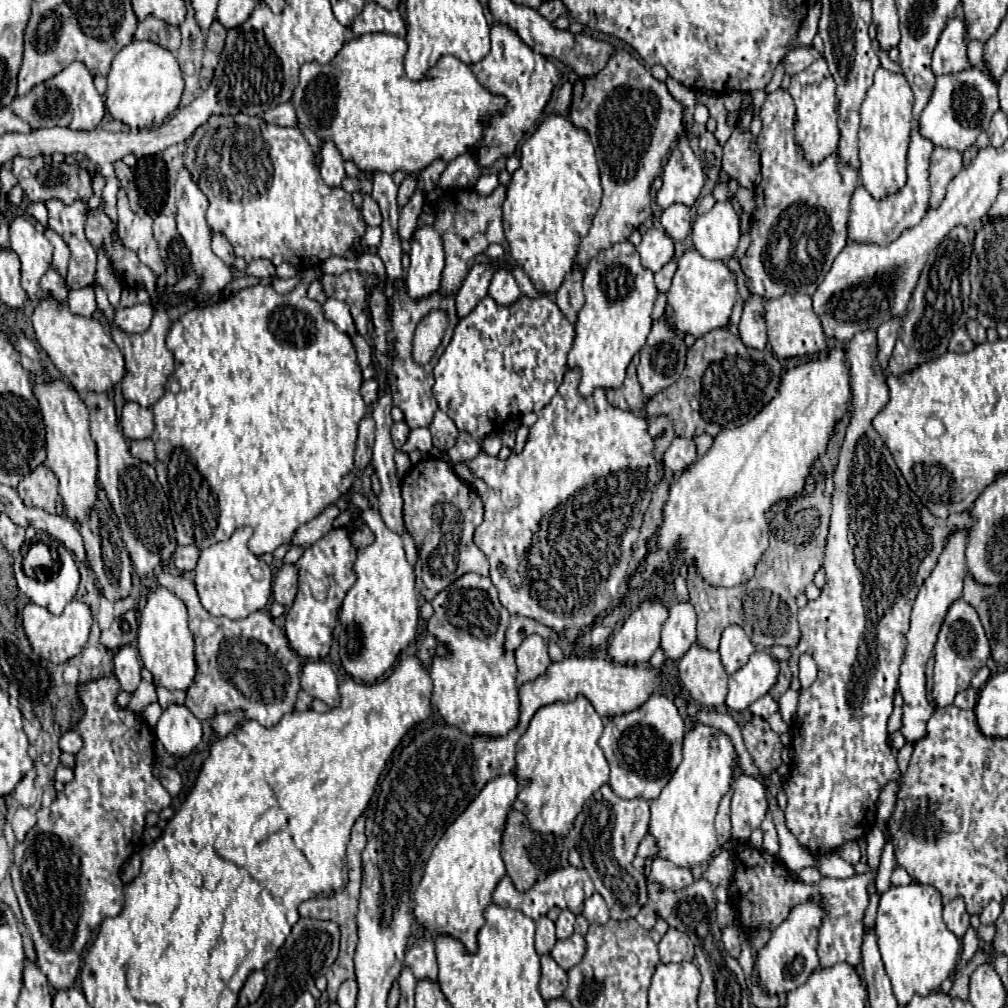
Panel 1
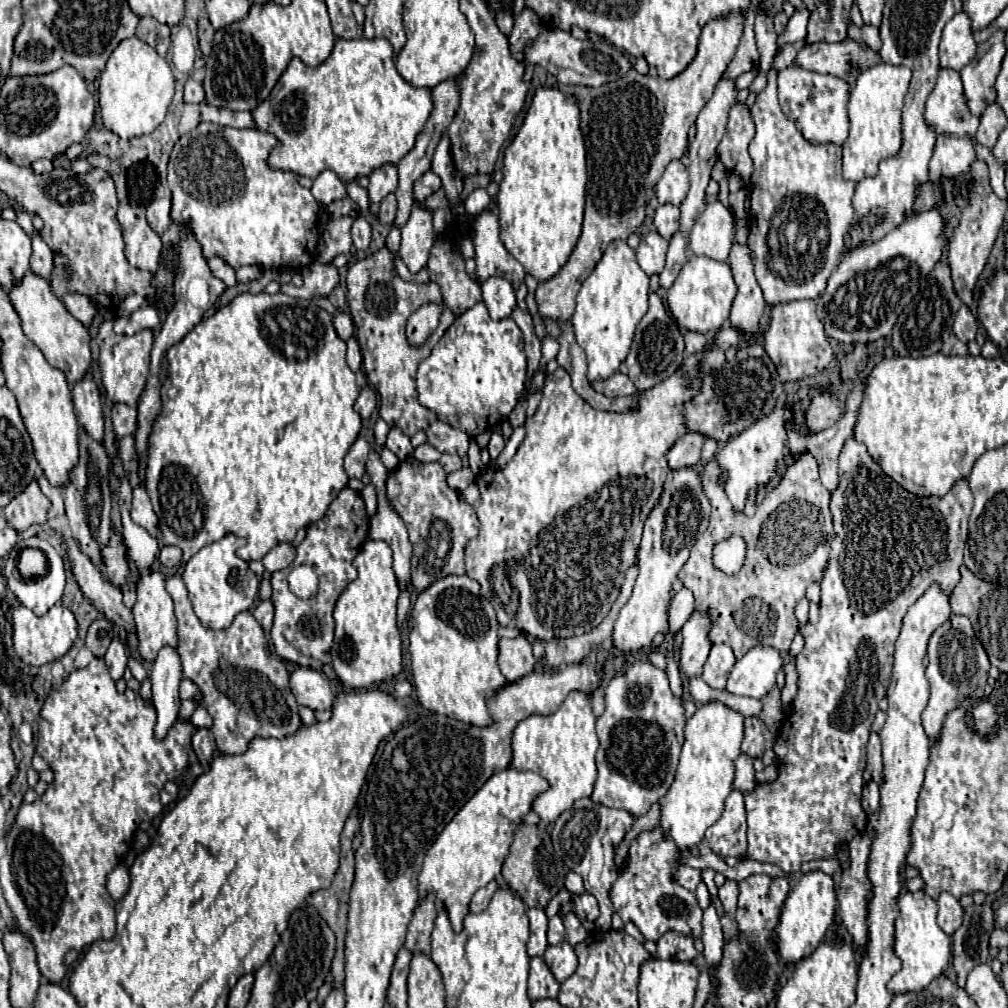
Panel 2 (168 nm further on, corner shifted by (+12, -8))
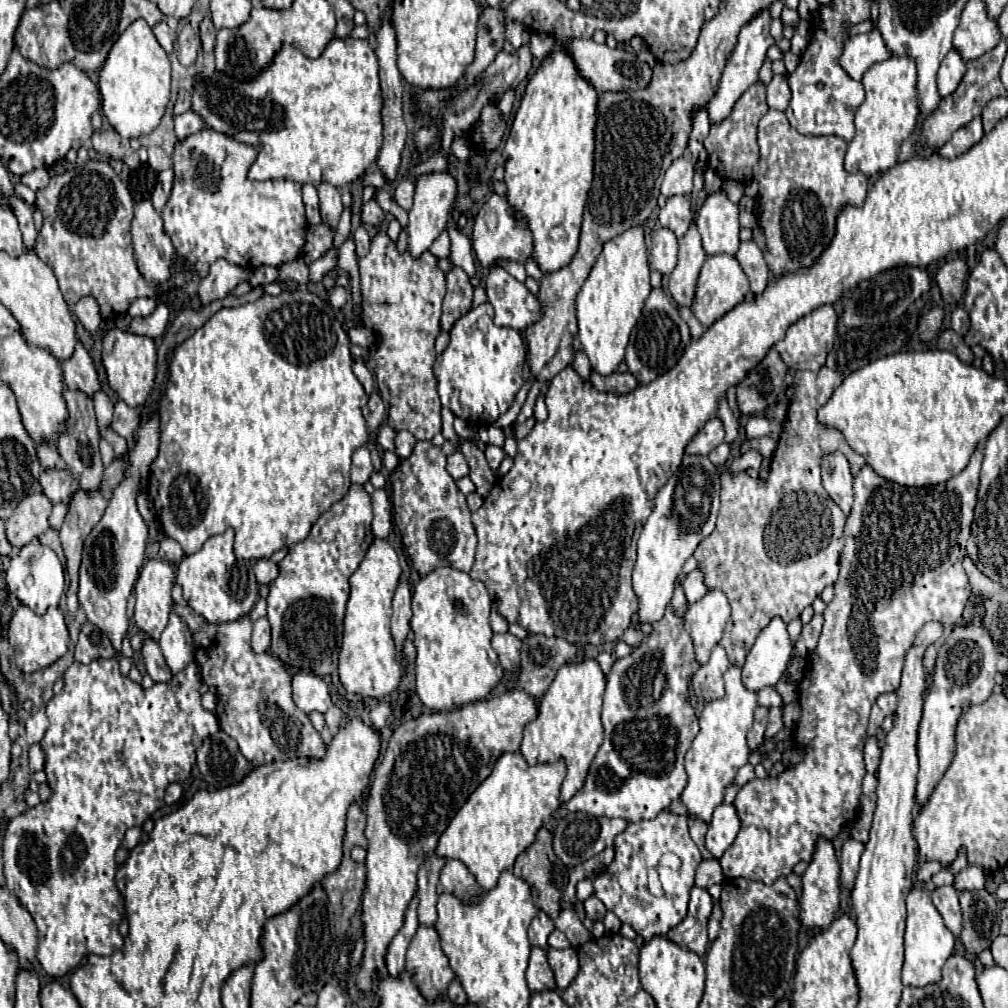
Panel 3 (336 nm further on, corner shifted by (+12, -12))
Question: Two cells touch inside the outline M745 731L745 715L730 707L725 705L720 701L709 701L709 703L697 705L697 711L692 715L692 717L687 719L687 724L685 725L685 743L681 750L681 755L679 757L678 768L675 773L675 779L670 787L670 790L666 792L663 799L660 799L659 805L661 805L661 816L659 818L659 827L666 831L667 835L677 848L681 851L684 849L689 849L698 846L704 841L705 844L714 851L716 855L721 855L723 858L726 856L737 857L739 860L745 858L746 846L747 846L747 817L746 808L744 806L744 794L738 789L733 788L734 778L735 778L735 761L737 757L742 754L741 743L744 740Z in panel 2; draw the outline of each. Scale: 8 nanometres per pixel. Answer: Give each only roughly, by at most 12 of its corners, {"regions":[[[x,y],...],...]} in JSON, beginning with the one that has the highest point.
{"regions":[[[716,700],[687,719],[659,827],[699,847],[733,791],[745,715]],[[744,794],[728,795],[720,819],[705,831],[716,855],[745,858]]]}

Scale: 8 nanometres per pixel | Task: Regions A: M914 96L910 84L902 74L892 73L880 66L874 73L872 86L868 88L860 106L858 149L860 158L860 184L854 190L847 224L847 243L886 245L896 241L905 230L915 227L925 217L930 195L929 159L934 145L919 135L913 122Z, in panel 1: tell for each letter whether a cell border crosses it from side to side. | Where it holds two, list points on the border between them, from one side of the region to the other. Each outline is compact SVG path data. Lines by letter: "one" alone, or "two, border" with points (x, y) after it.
A: two, border (914, 124), (908, 143), (906, 179), (903, 187), (896, 192), (876, 199), (860, 182)

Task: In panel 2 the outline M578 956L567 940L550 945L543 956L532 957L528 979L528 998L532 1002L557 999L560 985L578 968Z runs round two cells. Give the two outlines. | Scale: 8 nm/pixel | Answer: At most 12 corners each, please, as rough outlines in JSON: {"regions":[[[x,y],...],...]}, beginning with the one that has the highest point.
{"regions":[[[567,940],[550,945],[544,961],[560,984],[578,968]],[[543,956],[532,957],[528,998],[557,999],[560,982]]]}

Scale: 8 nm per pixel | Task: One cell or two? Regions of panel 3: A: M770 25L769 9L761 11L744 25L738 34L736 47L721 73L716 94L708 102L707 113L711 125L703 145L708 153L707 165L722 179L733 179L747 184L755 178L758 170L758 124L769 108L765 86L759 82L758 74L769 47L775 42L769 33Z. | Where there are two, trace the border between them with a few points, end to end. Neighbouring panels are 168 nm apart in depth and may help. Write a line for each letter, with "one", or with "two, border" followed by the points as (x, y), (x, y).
A: two, border (758, 82), (750, 84), (743, 91), (725, 118), (718, 124), (711, 125)

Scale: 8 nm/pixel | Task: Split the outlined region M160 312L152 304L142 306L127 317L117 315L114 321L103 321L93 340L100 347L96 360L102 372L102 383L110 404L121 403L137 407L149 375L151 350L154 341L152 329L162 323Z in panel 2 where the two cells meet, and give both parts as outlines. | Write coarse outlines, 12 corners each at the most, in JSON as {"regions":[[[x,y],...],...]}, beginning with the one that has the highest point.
{"regions":[[[147,304],[127,317],[118,314],[114,332],[131,336],[162,323],[160,312]],[[114,332],[93,340],[110,404],[137,407],[149,375],[154,335]]]}

